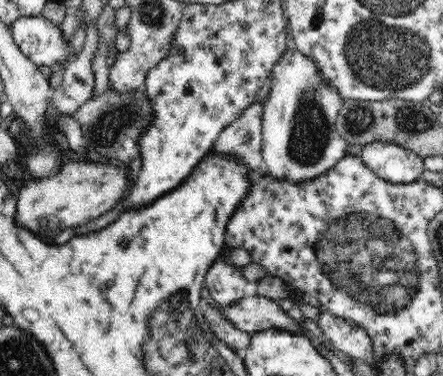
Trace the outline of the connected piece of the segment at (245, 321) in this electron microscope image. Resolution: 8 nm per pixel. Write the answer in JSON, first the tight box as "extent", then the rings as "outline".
{"extent":[221,296,307,336],"outline":[[[265,296],[240,297],[229,305],[222,306],[221,315],[236,328],[255,333],[266,329],[288,329],[307,336],[300,321],[294,320],[280,308],[278,301]]]}

